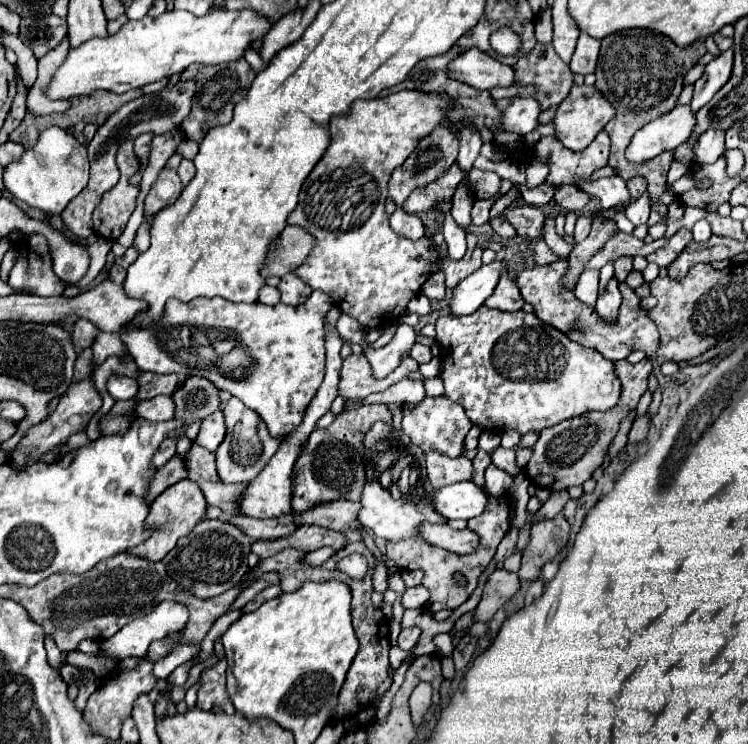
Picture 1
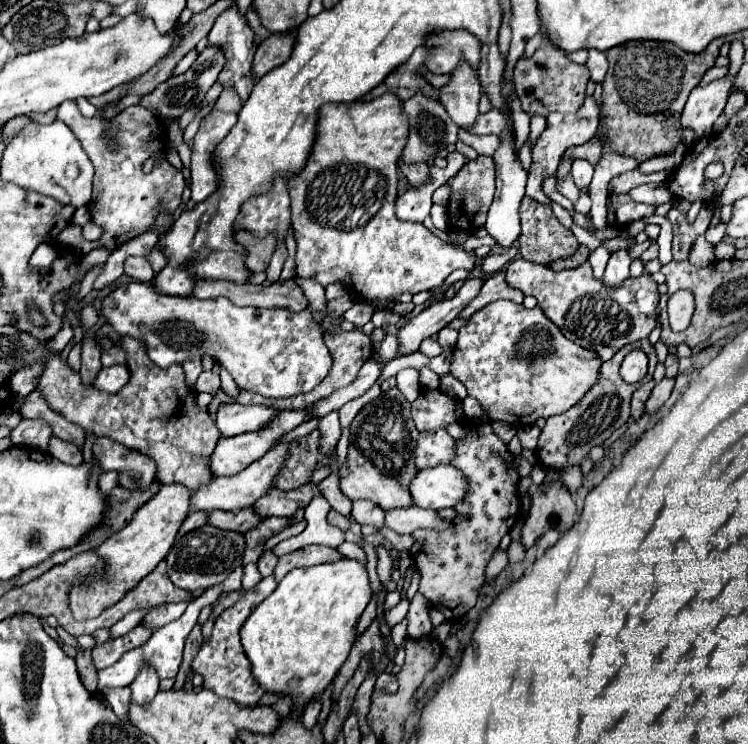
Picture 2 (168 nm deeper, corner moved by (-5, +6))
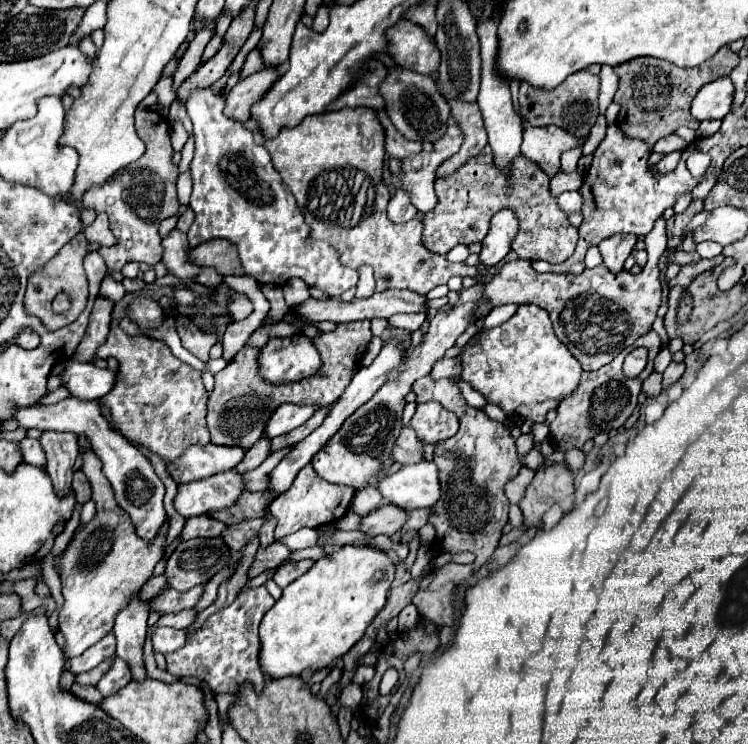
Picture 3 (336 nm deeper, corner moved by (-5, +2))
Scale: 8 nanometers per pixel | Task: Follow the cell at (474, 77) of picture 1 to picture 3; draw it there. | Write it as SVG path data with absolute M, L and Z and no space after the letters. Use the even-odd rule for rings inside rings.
M398 22L388 30L388 54L402 68L430 76L440 66L440 50L436 42L424 32L426 30L422 26L416 26L414 22Z

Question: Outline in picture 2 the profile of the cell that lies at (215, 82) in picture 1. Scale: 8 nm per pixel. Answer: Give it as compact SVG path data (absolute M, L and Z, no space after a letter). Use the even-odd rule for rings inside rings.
M236 4L230 6L228 10L224 10L224 14L220 14L220 18L216 18L214 28L212 28L210 34L208 34L210 44L220 44L220 46L224 46L224 52L226 52L226 66L224 66L224 70L220 72L218 82L220 82L224 88L234 86L236 92L238 92L238 96L240 96L242 100L246 100L246 98L250 96L252 86L254 86L254 80L252 80L252 76L250 76L252 58L254 58L254 52L256 52L256 46L252 44L252 36L254 36L254 32L252 32L252 28L248 26L246 18L240 14L240 10L238 10Z

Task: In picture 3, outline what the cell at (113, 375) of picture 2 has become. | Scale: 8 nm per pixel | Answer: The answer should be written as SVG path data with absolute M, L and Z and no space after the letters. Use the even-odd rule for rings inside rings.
M70 360L62 384L70 390L72 396L80 400L98 400L104 394L108 394L114 388L116 382L116 372L112 370L102 370L94 366L92 362L82 364L78 360Z

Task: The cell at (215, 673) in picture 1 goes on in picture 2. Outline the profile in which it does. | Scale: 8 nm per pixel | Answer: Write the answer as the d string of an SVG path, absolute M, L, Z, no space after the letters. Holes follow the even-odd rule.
M274 576L264 578L256 588L246 590L244 596L230 608L226 608L214 622L214 630L212 636L208 640L202 642L198 654L192 660L192 670L196 674L204 676L204 688L212 690L214 694L222 696L222 698L232 698L236 700L240 706L256 706L258 700L262 698L264 690L260 690L260 686L256 686L256 680L252 678L252 670L250 670L250 662L248 656L244 654L242 642L240 642L240 626L246 622L248 614L264 600L268 598L272 592L276 590L276 580Z

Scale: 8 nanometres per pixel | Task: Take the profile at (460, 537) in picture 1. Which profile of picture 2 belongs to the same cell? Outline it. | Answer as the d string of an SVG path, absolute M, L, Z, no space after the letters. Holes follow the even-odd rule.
M418 506L388 510L384 522L398 534L412 534L418 528L438 528L438 530L450 528L450 522L442 520L434 510L424 510Z

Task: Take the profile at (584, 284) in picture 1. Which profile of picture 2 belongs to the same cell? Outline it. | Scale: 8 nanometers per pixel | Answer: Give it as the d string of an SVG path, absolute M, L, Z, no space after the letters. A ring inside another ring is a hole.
M602 246L590 252L588 262L590 262L590 266L592 266L592 270L594 270L594 276L596 276L596 278L602 278L602 276L604 276L604 268L606 268L608 258L610 258L610 252L608 252L606 248L602 248Z

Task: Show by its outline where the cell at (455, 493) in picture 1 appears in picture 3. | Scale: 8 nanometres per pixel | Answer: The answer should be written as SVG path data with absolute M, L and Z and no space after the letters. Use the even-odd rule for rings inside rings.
M434 462L402 466L396 474L382 478L376 488L390 502L404 510L432 508L442 494L438 468Z

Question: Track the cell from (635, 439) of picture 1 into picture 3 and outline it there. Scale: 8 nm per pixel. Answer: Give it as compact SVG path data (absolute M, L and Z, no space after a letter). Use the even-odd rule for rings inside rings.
M670 362L670 366L664 370L664 378L662 378L662 390L668 390L672 384L676 384L680 380L684 372L684 364L676 364L676 362Z

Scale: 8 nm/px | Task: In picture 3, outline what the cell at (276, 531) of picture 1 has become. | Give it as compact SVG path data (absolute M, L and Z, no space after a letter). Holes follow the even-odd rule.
M196 516L196 518L188 518L186 526L182 530L182 540L190 540L190 538L198 538L198 536L220 536L228 526L224 522L218 522L210 516Z

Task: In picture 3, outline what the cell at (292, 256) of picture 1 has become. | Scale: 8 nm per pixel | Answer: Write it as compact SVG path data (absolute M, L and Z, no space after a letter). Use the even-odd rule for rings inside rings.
M214 238L214 240L208 240L208 242L192 248L192 260L198 266L212 266L224 276L228 276L228 274L244 276L244 268L240 264L236 244L226 242L222 238Z

